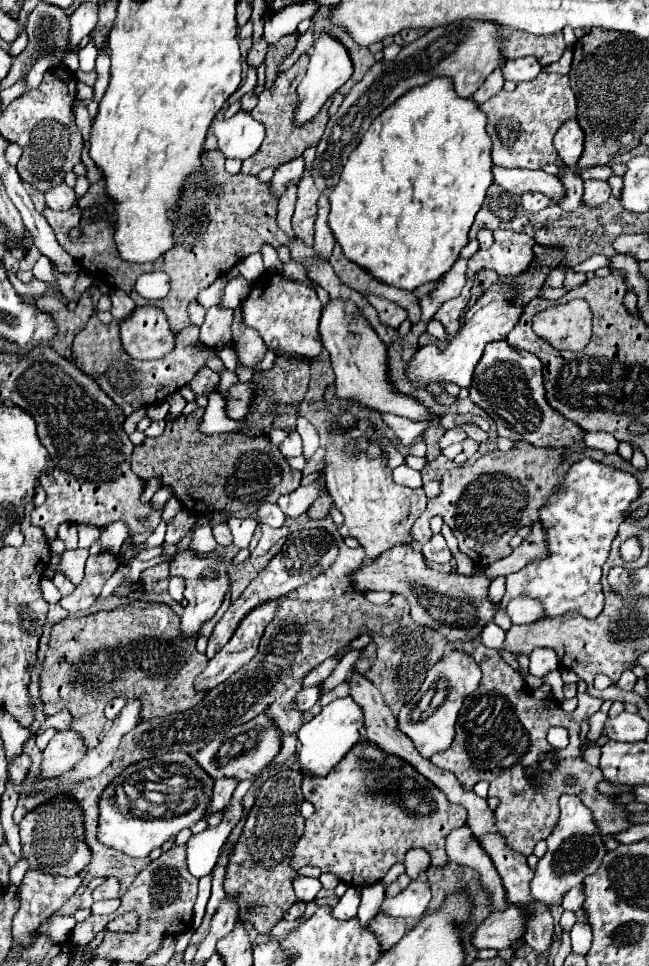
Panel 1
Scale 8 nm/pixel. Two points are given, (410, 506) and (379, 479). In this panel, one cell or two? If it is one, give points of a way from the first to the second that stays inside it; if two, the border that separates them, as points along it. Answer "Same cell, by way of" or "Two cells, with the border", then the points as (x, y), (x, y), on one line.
Same cell, by way of (391, 495)

